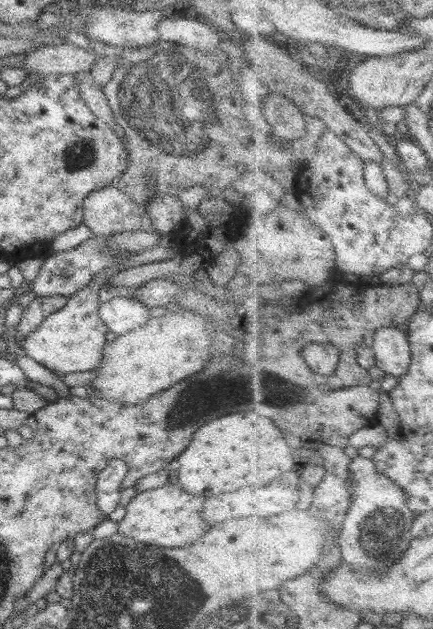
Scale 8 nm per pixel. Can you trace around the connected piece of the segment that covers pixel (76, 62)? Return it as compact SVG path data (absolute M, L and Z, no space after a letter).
M62 42L59 46L36 46L22 56L22 68L38 75L73 75L89 72L99 57L85 49Z

